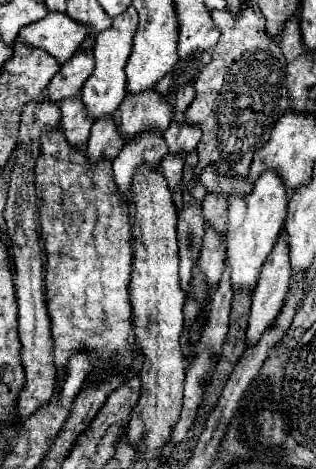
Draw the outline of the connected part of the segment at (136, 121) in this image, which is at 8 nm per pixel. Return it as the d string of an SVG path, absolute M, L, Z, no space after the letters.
M156 88L152 92L140 92L140 96L128 96L114 112L114 122L126 134L126 140L134 138L142 130L166 130L172 120L172 106L160 96Z

